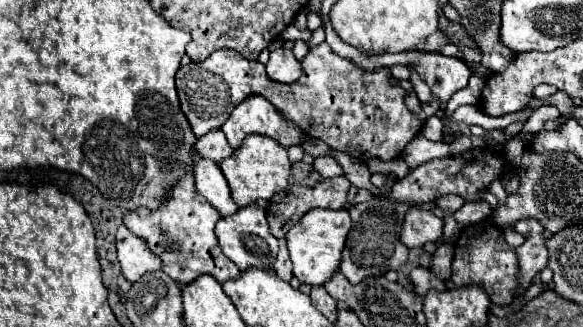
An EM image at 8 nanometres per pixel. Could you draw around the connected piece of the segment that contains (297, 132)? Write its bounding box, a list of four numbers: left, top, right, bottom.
[222,94,306,148]

